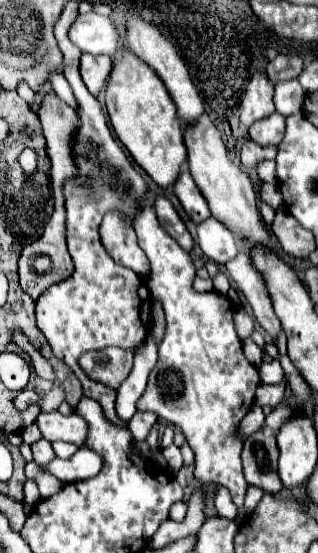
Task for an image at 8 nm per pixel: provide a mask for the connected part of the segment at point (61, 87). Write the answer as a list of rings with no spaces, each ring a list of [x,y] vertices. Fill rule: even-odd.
[[[53,72],[53,74],[49,76],[49,82],[51,82],[55,94],[57,94],[61,100],[65,100],[69,106],[77,108],[77,102],[73,100],[73,94],[71,94],[71,88],[69,88],[69,84],[67,84],[67,80],[65,80],[65,76],[63,76],[61,72]]]

